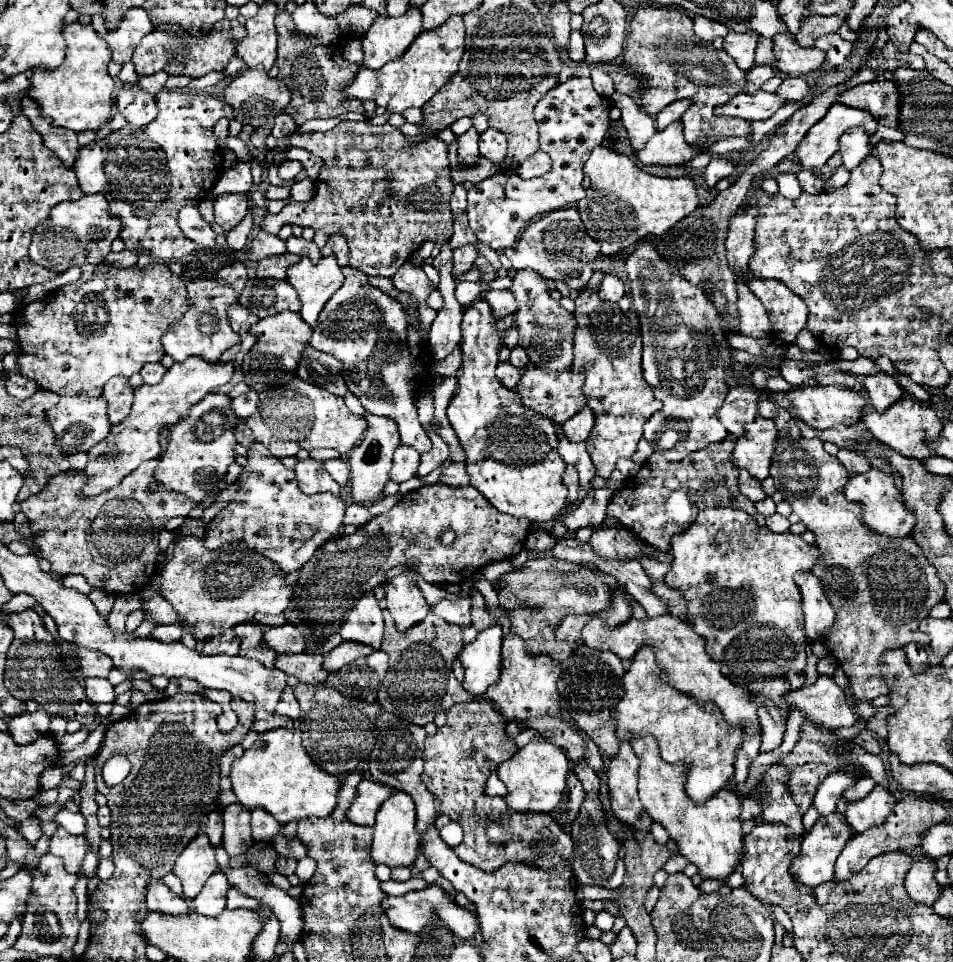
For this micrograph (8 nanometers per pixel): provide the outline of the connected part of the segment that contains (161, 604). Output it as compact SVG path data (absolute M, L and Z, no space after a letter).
M154 595L146 605L142 605L142 611L150 615L154 621L168 625L168 623L180 623L178 613L170 607L170 603L162 595Z

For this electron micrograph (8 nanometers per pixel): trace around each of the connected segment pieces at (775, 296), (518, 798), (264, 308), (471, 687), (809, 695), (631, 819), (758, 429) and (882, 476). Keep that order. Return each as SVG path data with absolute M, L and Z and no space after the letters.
M752 279L748 287L770 313L772 335L782 343L794 343L794 337L806 327L804 301L778 279Z
M532 739L524 749L520 749L514 757L504 761L498 767L498 777L506 785L506 803L514 811L536 811L550 813L564 797L566 791L566 775L570 771L570 761L562 747L548 743L546 739Z
M258 277L248 279L240 295L240 305L260 319L282 311L300 311L302 307L296 289L288 281Z
M492 625L478 633L478 637L464 645L458 655L464 667L464 689L472 695L486 693L488 685L500 679L502 661L502 627Z
M822 675L814 685L804 685L788 693L786 699L826 729L852 727L856 723L854 709L850 707L846 693L836 685L834 677Z
M620 741L620 751L608 763L606 777L614 815L638 831L650 831L652 819L644 811L636 791L638 759L628 741Z
M758 417L748 425L748 435L740 437L734 447L734 463L746 469L756 479L766 479L770 475L770 463L778 439L778 429L772 419Z
M868 469L866 473L852 475L844 487L844 495L850 501L860 501L864 505L864 521L878 533L888 537L908 537L914 529L914 515L906 511L900 489L894 485L894 477L880 469Z

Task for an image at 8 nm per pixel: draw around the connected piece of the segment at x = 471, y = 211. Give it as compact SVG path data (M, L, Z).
M584 77L560 83L536 103L534 117L538 123L540 150L550 155L552 169L550 173L534 179L522 179L515 172L504 171L476 183L468 191L468 219L478 241L492 249L512 247L530 219L544 211L576 203L584 197L584 163L580 159L604 140L611 123L610 105L608 97L596 93L592 79Z

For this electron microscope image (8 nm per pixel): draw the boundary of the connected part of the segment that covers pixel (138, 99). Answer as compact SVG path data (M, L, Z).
M124 83L116 97L118 111L126 117L126 121L134 127L146 127L158 115L156 99L138 83Z

